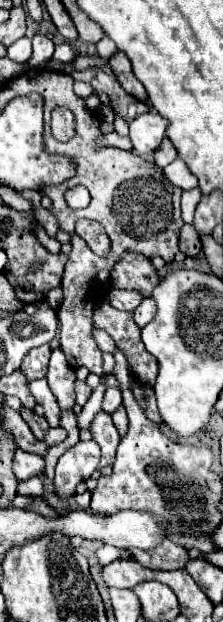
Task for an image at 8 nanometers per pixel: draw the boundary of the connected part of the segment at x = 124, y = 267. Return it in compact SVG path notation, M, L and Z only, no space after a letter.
M127 253L111 273L111 287L139 291L143 297L149 297L159 281L153 263L137 253Z

